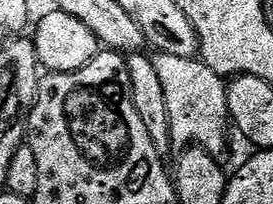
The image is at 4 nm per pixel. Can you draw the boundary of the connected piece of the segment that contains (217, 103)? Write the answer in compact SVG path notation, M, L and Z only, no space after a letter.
M155 53L153 57L157 75L165 86L165 104L169 106L169 131L171 144L182 151L198 147L209 151L209 155L222 158L227 149L227 85L203 62L190 57L181 59L181 55Z

